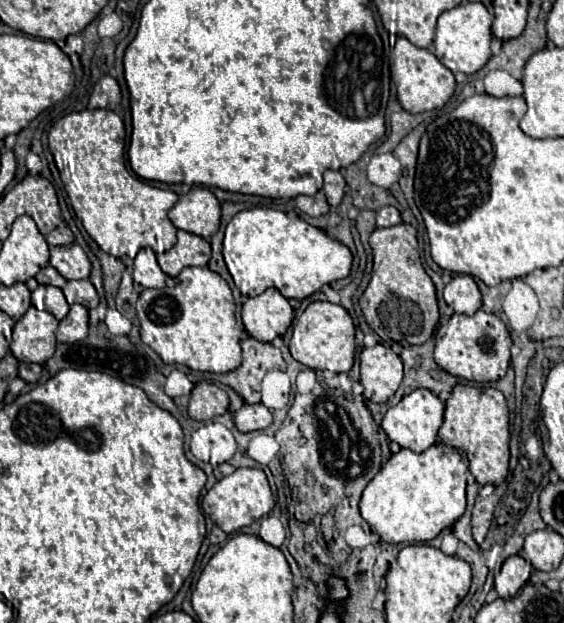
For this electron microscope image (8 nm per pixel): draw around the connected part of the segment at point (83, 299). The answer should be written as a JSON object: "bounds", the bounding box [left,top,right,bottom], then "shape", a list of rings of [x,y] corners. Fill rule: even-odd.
{"bounds":[64,280,98,308],"shape":[[[68,280],[64,286],[64,296],[68,304],[84,304],[86,308],[98,306],[98,294],[90,280]]]}

